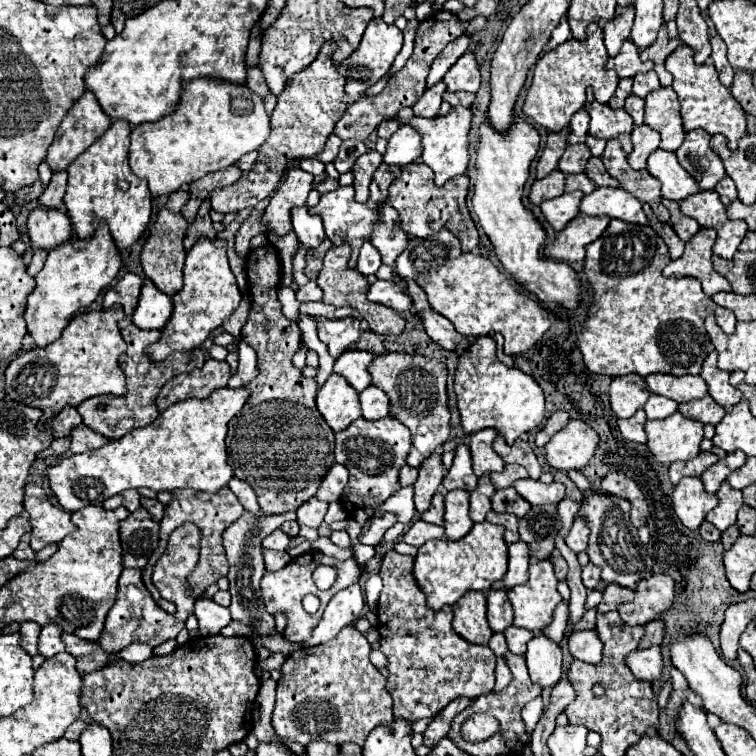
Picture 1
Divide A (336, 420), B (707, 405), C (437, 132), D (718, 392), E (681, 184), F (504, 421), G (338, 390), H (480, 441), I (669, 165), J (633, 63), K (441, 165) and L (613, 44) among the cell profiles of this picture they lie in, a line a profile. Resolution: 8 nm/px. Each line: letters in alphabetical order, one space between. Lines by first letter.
A G
B
C K
D
E I
F
H
J
L

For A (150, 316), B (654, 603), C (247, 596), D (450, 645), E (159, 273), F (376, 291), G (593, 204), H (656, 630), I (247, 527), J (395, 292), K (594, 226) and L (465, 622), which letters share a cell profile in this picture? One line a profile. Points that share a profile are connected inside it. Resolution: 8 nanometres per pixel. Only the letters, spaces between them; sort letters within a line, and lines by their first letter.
A
B
C I
D
E
F J
G
H
K
L

